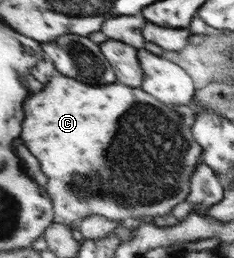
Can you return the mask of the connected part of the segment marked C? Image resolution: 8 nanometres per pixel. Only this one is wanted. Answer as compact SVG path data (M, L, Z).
M64 74L56 75L50 77L40 93L26 99L24 111L26 119L22 123L22 139L40 159L40 168L48 177L46 189L53 199L56 223L70 225L92 215L128 222L135 217L168 215L176 205L187 201L193 174L198 164L204 161L204 149L193 137L192 126L184 123L178 111L160 103L146 90L132 89L122 83L92 87Z

